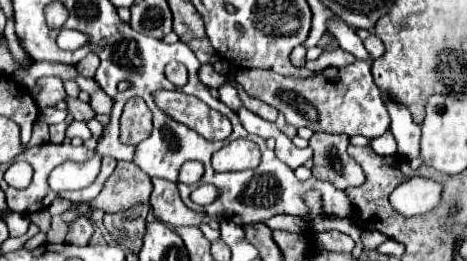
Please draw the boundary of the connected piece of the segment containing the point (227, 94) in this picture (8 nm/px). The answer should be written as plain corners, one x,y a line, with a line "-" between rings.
224,83
224,85
218,89
218,95
220,95
220,101
226,103
232,111
238,111
238,109
242,107
242,101
238,99
236,89
234,89
232,85
228,85
228,83

